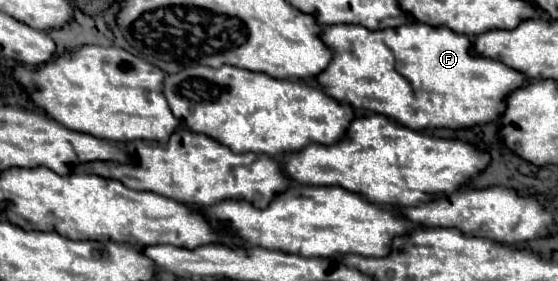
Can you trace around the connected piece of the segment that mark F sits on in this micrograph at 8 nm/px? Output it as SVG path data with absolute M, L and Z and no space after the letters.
M409 23L401 27L387 27L379 31L369 31L361 25L331 25L321 31L323 43L331 49L333 59L329 71L325 69L315 77L315 81L339 103L347 103L353 109L373 111L413 129L461 129L479 123L495 121L505 111L505 95L525 81L525 75L509 69L507 65L469 55L469 37L457 35L445 27L431 27L425 23Z

